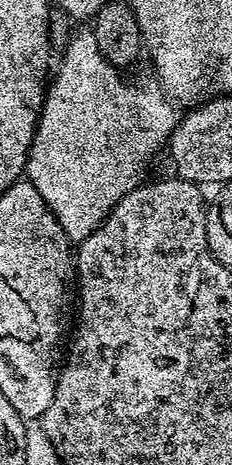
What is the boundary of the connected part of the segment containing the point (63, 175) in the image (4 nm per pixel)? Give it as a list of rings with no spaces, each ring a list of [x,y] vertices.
[[[92,31],[77,32],[69,40],[69,45],[65,48],[65,53],[61,56],[61,64],[65,68],[69,68],[69,93],[66,94],[65,100],[61,100],[61,84],[57,80],[50,79],[47,84],[45,94],[45,102],[41,105],[41,115],[37,118],[37,128],[33,131],[33,141],[29,147],[29,157],[25,163],[24,175],[33,183],[35,190],[39,190],[39,194],[43,194],[43,202],[47,202],[47,206],[51,210],[51,214],[55,214],[55,218],[59,222],[59,226],[63,226],[65,237],[71,242],[80,242],[87,239],[98,226],[109,217],[109,212],[121,199],[123,199],[132,188],[137,187],[141,171],[145,168],[145,163],[156,154],[157,151],[164,149],[169,143],[169,136],[178,124],[179,112],[176,112],[174,101],[170,100],[160,87],[144,88],[141,84],[132,84],[129,80],[124,80],[120,76],[118,65],[112,64],[104,54],[99,50],[99,46],[95,42]]]

